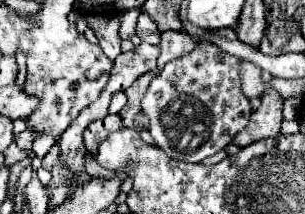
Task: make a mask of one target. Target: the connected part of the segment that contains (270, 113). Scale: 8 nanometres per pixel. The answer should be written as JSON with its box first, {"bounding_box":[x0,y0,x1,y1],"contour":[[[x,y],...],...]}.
{"bounding_box":[233,87,283,147],"contour":[[[267,87],[261,95],[261,105],[255,113],[251,113],[249,125],[241,129],[233,145],[247,147],[253,141],[261,141],[267,137],[277,137],[281,131],[281,111],[283,111],[283,97],[273,87]]]}

